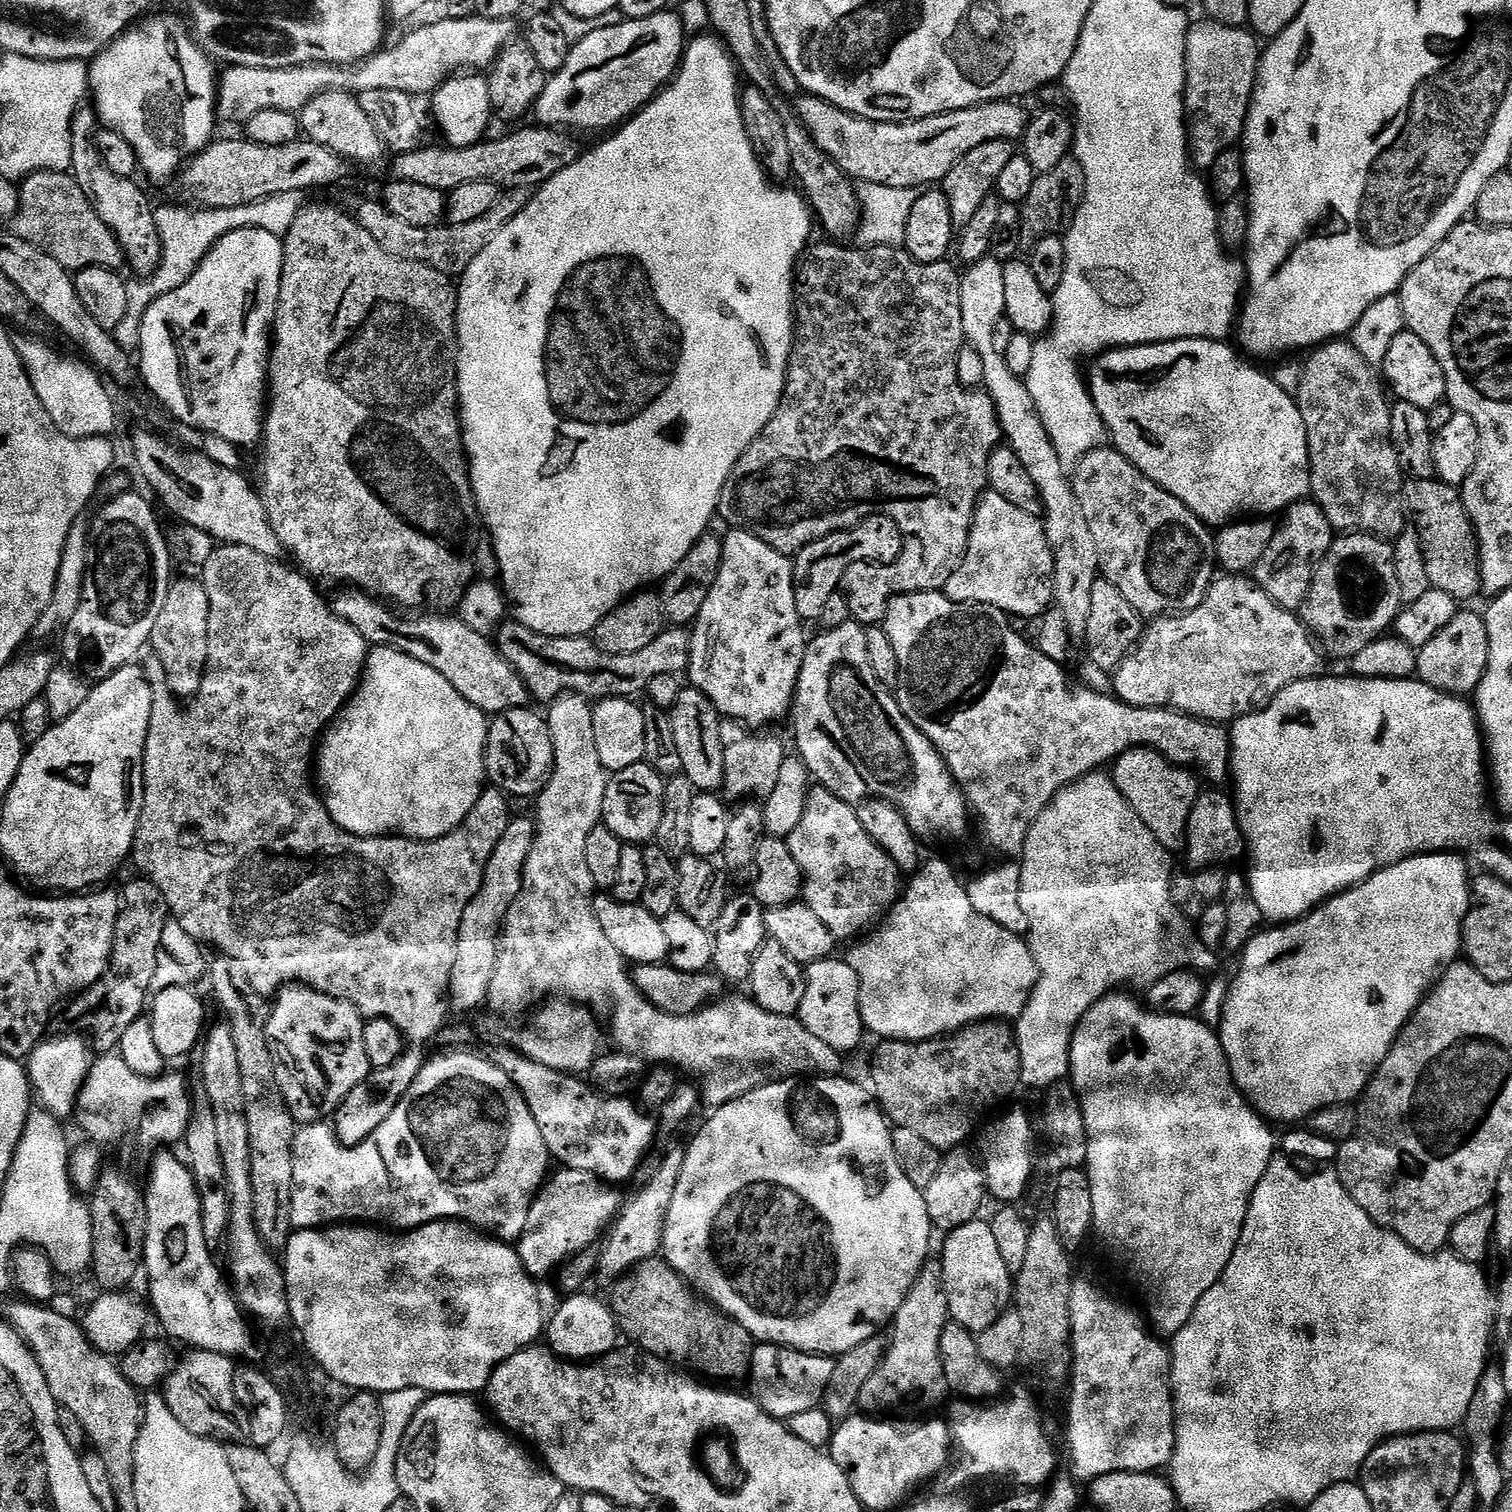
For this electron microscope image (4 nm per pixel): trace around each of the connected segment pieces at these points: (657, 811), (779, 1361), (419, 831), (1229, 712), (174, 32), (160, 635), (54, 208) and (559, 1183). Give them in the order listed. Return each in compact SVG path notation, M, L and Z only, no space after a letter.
M645 762L615 773L606 786L603 827L611 830L624 844L644 846L655 841L658 822L662 822L665 783L665 777Z
M757 1343L752 1350L751 1391L754 1398L771 1416L788 1422L792 1416L803 1414L823 1401L830 1378L834 1378L836 1360L813 1352L800 1352L778 1344Z
M376 646L369 651L368 661L364 664L364 674L351 700L340 709L336 719L328 725L319 745L318 759L314 764L314 776L318 781L318 791L323 799L330 818L342 830L355 836L403 836L410 840L437 840L450 834L474 810L478 798L484 793L488 780L486 752L488 750L489 717L478 706L470 706L438 670L410 658L397 648Z
M1224 574L1212 581L1212 589L1206 594L1204 601L1194 610L1174 616L1161 616L1153 619L1147 625L1139 644L1132 649L1131 656L1127 656L1116 667L1112 677L1112 686L1117 700L1121 700L1122 703L1129 704L1135 708L1174 708L1177 712L1184 712L1187 716L1196 716L1200 720L1211 720L1213 724L1228 726L1240 720L1243 716L1249 716L1251 712L1260 711L1278 693L1286 690L1286 686L1290 686L1299 680L1312 680L1319 677L1321 675L1320 656L1322 657L1322 652L1318 647L1317 641L1312 633L1309 632L1307 624L1295 611L1278 606L1278 602L1274 602L1270 598L1270 594L1266 594L1266 590L1262 590L1262 586L1256 583L1255 579L1249 578L1244 574Z
M152 14L143 22L137 23L135 26L123 32L118 39L112 41L112 45L104 48L93 56L88 69L88 86L90 89L90 100L96 109L96 115L99 123L103 127L114 130L122 138L126 138L126 142L130 142L130 146L134 146L134 154L136 162L141 173L145 172L152 180L169 180L201 149L208 147L213 143L214 135L212 131L218 125L218 114L215 110L215 100L218 95L218 72L215 72L213 61L194 43L191 35L185 30L185 27L176 22L172 14L164 14L168 16L156 16Z
M173 579L166 602L162 602L162 611L158 613L158 622L154 622L151 651L162 662L170 690L181 701L191 701L202 686L202 678L208 661L210 646L210 598L203 583L196 580Z
M35 172L23 177L19 185L20 207L12 215L10 230L22 242L38 246L50 258L75 274L83 268L123 269L126 261L118 238L98 218L82 186L68 172Z
M564 1168L554 1176L536 1193L526 1230L518 1241L518 1251L524 1260L524 1267L534 1278L548 1276L552 1271L553 1275L573 1256L589 1251L593 1247L592 1243L596 1239L599 1241L605 1229L615 1221L622 1207L622 1199L616 1193L619 1191L594 1174Z

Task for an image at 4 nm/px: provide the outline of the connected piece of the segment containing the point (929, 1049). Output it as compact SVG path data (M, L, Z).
M983 1020L981 1024L971 1024L951 1036L938 1036L934 1040L884 1040L881 1045L872 1068L875 1103L895 1127L914 1130L941 1150L961 1147L964 1139L979 1126L980 1119L995 1104L1010 1099L1022 1084L1016 1033L1002 1020Z

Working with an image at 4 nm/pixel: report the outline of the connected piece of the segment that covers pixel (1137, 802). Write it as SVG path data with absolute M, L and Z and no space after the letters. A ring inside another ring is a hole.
M1132 748L1129 752L1123 752L1116 757L1114 767L1116 769L1111 769L1110 772L1112 779L1116 781L1118 790L1124 795L1126 802L1130 802L1130 806L1142 818L1142 822L1146 822L1148 829L1158 837L1169 854L1183 853L1188 846L1190 814L1202 791L1201 785L1196 785L1197 777L1189 769L1172 764L1161 752L1155 752L1153 748Z

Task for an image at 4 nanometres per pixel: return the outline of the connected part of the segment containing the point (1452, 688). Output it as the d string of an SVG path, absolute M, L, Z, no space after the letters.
M1460 610L1457 611L1454 622L1450 622L1450 626L1446 626L1438 638L1430 638L1430 642L1418 650L1416 670L1419 679L1431 688L1464 698L1475 693L1476 687L1482 682L1484 673L1488 670L1489 654L1490 642L1483 615L1479 611Z

